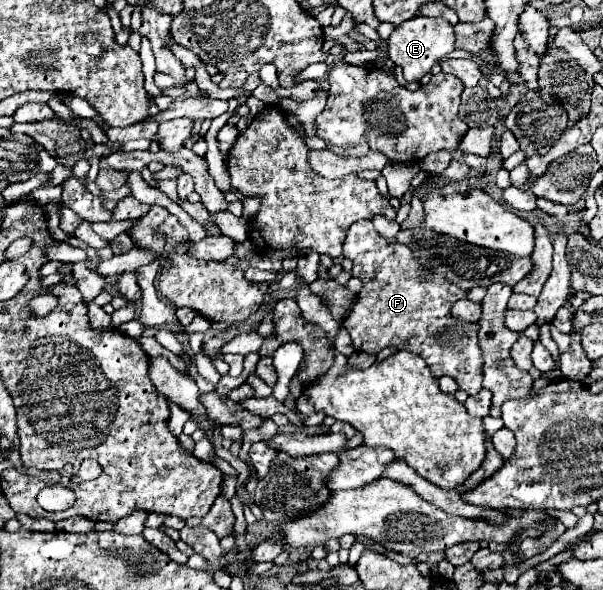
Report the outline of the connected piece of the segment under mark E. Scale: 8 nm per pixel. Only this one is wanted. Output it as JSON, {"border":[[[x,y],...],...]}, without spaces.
{"border":[[[415,16],[411,20],[405,20],[401,26],[393,30],[387,42],[389,42],[389,58],[403,68],[403,76],[407,82],[421,80],[431,70],[433,64],[437,64],[449,52],[455,50],[453,26],[443,18],[427,18],[427,16]]]}

